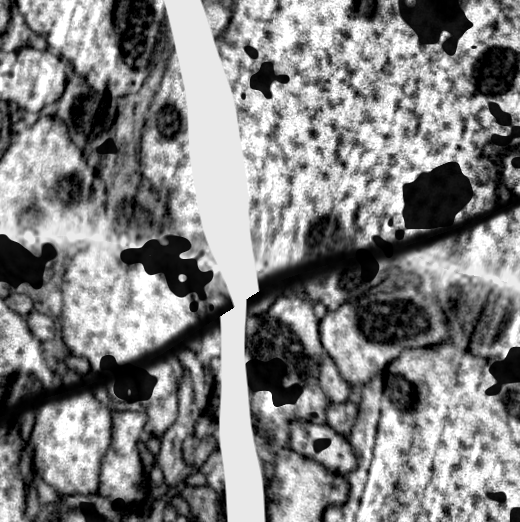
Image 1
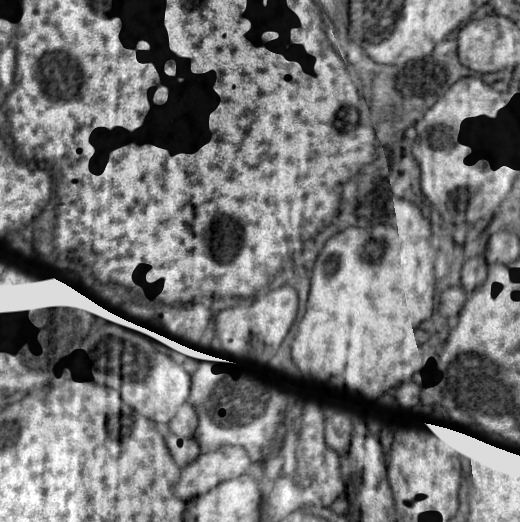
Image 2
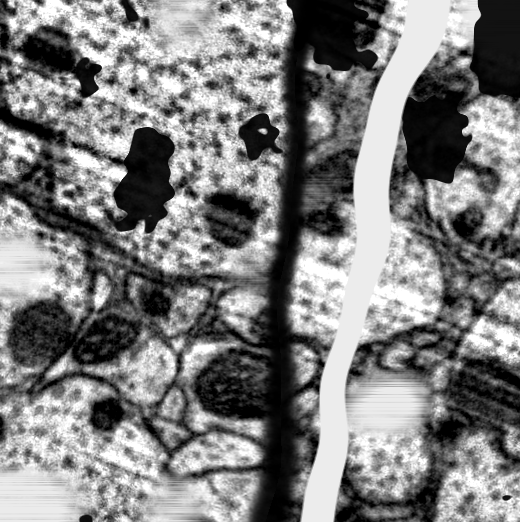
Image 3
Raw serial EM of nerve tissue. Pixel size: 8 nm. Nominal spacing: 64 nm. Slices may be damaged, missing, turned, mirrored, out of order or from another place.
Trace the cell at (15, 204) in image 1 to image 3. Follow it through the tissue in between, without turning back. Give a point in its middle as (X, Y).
(480, 164)

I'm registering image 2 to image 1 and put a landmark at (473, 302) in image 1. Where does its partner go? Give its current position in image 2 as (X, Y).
(56, 333)

